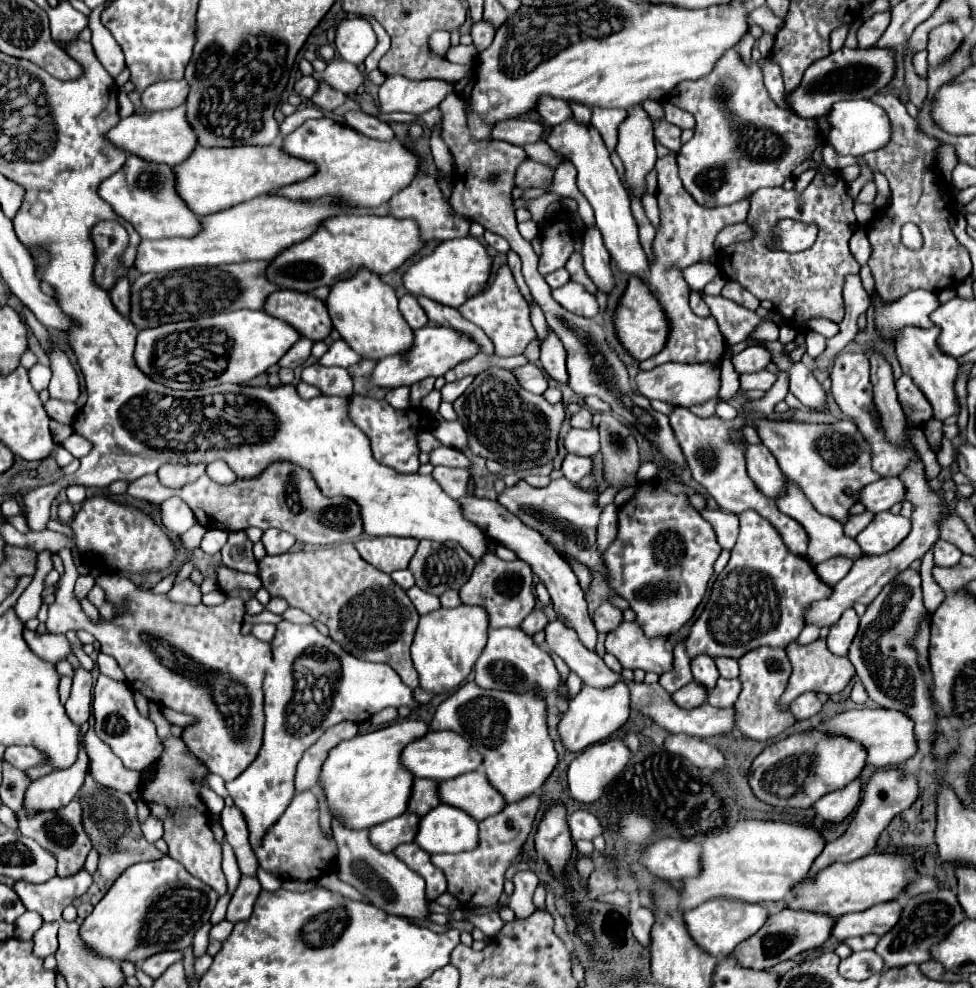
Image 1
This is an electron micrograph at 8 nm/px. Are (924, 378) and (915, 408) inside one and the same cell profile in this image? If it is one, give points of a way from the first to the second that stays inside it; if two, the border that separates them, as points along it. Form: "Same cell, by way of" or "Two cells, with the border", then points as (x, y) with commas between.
Two cells, with the border (904, 374), (912, 378), (912, 381), (920, 388), (920, 391), (923, 391), (924, 397), (928, 399), (928, 403), (932, 404), (933, 418)

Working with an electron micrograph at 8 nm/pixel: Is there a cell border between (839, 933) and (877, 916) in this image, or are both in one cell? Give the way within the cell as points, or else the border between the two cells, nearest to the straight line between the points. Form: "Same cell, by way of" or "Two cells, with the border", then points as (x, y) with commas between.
Same cell, by way of (844, 926)

